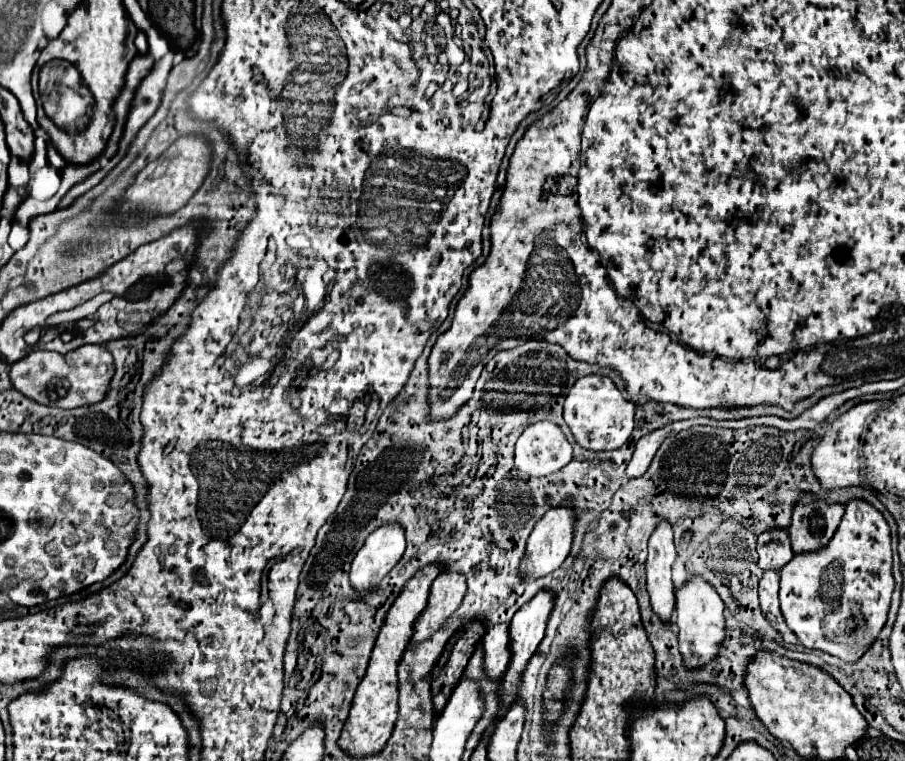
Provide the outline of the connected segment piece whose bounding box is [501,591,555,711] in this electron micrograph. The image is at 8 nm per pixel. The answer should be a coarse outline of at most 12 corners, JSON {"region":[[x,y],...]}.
{"region":[[539,591],[511,621],[513,657],[503,675],[503,711],[545,635],[555,605]]}

